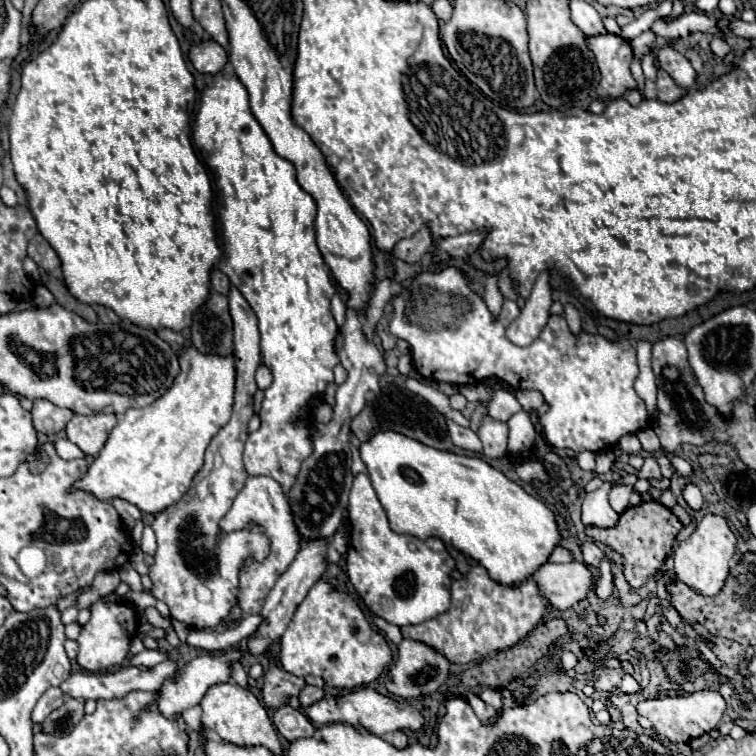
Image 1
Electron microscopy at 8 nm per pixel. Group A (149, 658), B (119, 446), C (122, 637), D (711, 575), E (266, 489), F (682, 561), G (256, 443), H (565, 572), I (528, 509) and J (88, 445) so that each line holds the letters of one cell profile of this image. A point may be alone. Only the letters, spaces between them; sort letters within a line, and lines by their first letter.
A
B
C
D F
E
G
H
I
J

